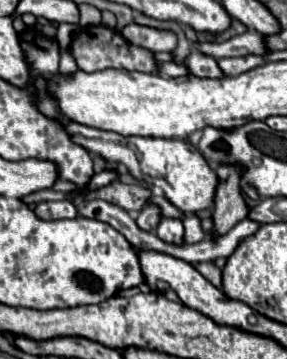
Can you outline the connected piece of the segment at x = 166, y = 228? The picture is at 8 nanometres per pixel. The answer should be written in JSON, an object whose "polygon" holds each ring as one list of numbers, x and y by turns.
{"polygon":[[162,219,156,235,170,245,184,245,184,225,180,219]]}

